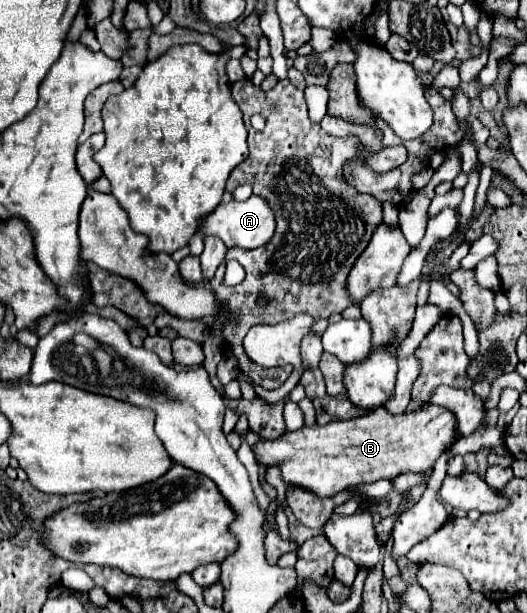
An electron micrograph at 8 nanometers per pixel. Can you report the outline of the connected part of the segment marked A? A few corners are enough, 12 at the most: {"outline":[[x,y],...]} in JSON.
{"outline":[[264,197],[220,203],[200,231],[228,247],[264,247],[276,231]]}

